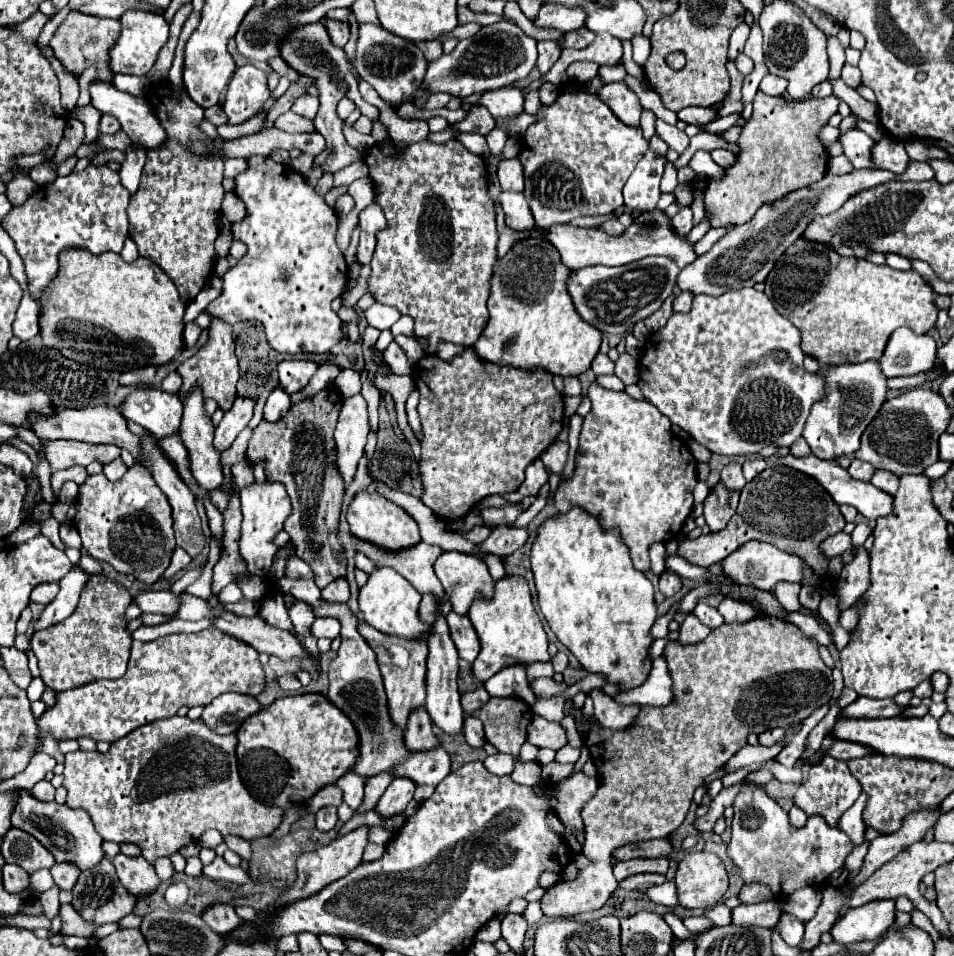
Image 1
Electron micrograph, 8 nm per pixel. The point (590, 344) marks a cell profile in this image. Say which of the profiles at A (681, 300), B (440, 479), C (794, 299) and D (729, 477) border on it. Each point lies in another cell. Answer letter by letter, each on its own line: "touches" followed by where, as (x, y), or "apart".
A: apart
B: touches (511, 365)
C: apart
D: apart

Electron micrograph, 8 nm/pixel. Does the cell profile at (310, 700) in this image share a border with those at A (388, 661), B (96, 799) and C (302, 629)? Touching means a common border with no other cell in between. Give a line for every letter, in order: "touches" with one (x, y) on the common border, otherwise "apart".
A: apart
B: touches (247, 786)
C: apart

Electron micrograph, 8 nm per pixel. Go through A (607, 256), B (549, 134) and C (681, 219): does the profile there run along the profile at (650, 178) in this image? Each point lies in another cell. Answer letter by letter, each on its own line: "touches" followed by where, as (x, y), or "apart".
A: touches (644, 211)
B: touches (630, 175)
C: apart

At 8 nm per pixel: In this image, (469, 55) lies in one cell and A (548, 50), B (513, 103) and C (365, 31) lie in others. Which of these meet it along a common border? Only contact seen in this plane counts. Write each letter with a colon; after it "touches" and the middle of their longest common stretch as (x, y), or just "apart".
A: touches (537, 54)
B: touches (500, 87)
C: touches (424, 75)

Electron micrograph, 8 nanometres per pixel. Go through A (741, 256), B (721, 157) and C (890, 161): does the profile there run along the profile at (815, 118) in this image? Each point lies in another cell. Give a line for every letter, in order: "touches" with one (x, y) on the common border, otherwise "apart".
A: touches (781, 198)
B: touches (733, 164)
C: apart

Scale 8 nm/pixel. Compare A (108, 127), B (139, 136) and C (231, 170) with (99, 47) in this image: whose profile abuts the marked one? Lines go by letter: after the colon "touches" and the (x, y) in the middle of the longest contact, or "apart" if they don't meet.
A: apart
B: touches (103, 80)
C: apart

